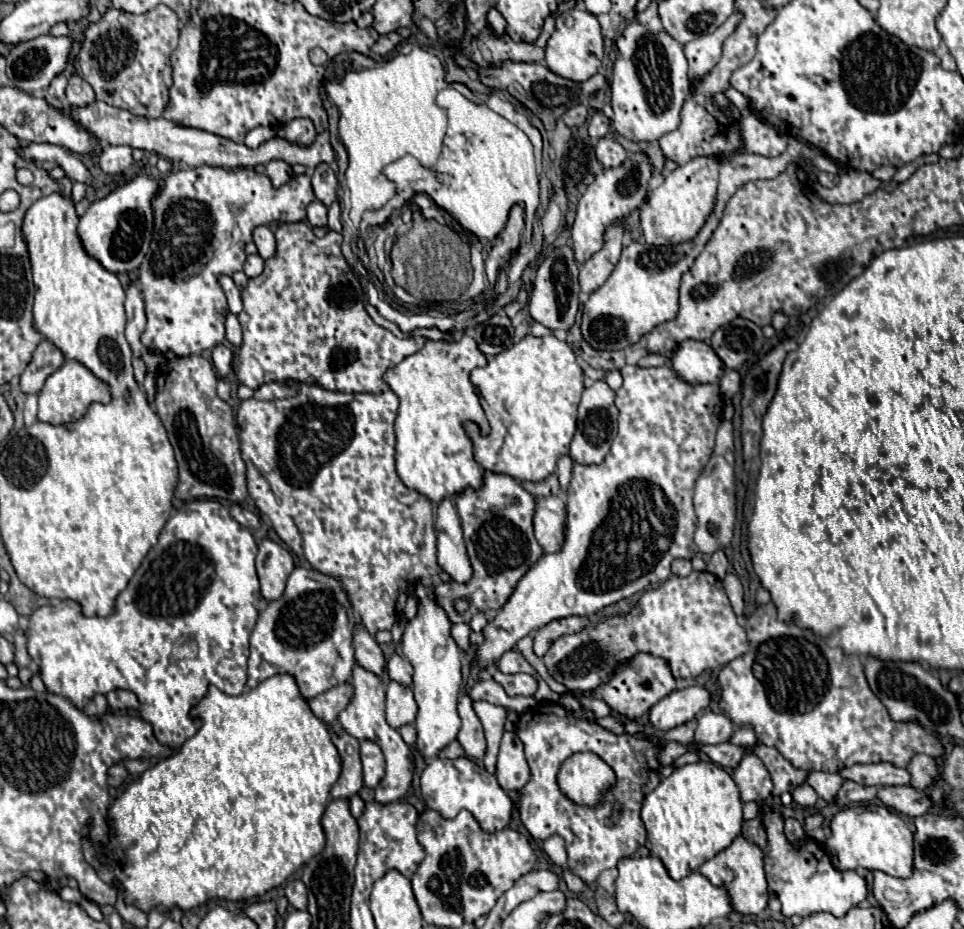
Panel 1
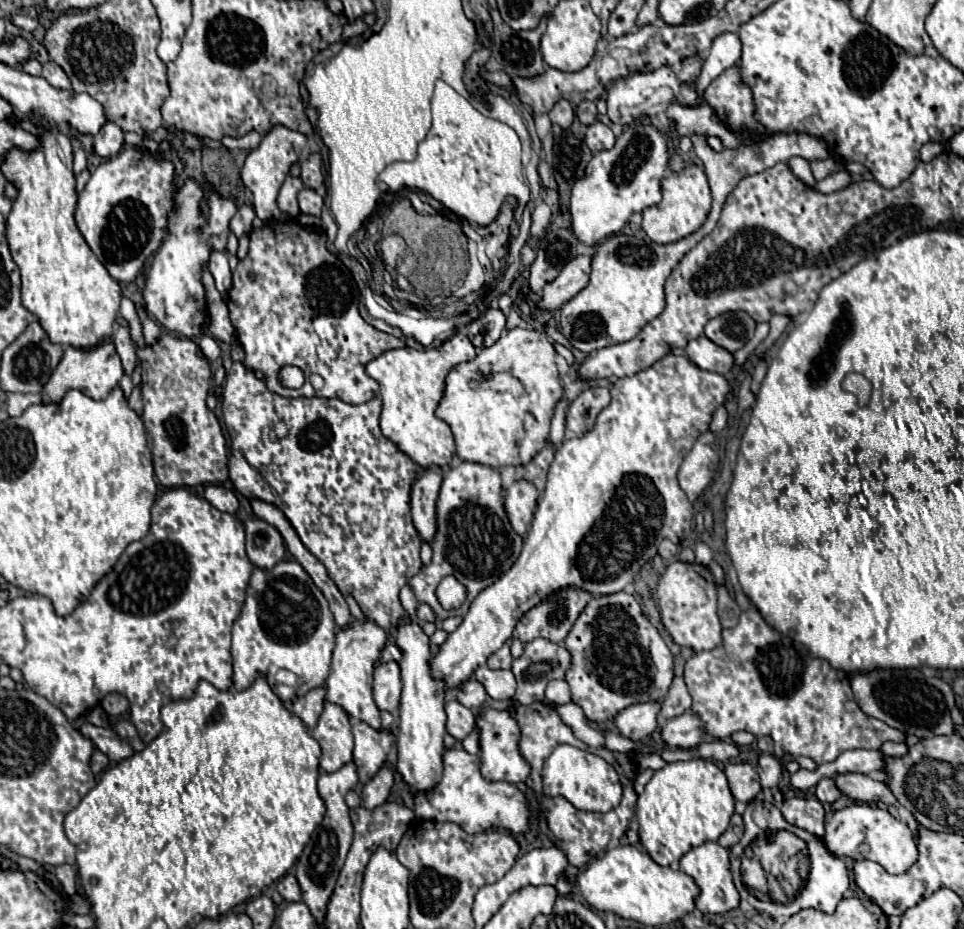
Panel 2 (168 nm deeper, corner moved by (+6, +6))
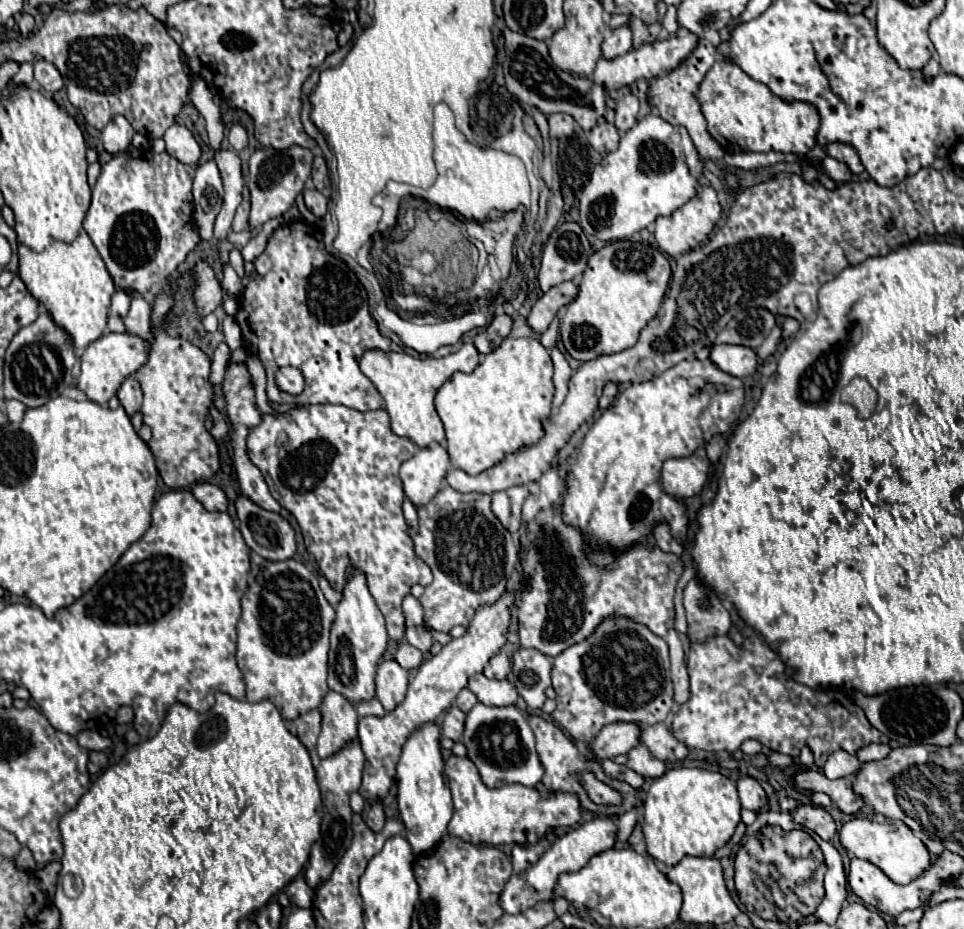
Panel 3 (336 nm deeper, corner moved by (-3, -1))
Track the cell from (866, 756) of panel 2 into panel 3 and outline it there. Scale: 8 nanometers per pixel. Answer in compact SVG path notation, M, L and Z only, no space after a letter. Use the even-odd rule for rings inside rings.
M837 750L835 754L831 754L831 758L827 758L823 772L827 778L843 778L843 776L853 776L857 770L861 768L861 762L847 754L845 750Z

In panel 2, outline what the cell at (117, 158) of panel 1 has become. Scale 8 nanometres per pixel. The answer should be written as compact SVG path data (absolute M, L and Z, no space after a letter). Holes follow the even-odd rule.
M106 123L94 135L94 151L104 159L112 159L124 145L124 133L116 123Z

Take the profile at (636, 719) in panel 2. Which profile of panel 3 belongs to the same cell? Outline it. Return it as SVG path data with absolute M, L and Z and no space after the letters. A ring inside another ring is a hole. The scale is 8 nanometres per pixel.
M617 722L611 726L603 726L603 730L589 744L595 760L615 758L619 754L627 754L631 748L639 744L639 726Z

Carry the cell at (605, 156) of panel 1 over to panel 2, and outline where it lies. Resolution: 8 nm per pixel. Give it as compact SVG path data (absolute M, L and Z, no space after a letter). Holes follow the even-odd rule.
M596 121L594 125L590 125L586 129L586 145L590 147L592 153L604 151L604 149L608 151L610 147L614 147L614 143L616 143L616 137L614 137L614 133L610 131L608 125Z

